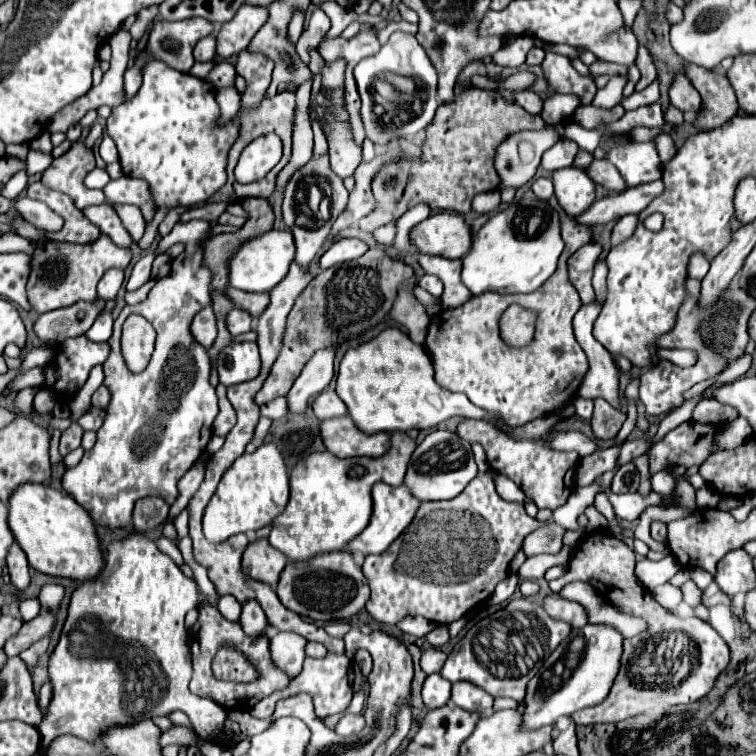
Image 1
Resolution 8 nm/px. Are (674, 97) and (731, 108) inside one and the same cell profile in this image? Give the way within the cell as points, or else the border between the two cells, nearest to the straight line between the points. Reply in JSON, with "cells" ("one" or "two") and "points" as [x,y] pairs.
{"cells":"two","points":[[683,72],[691,81],[693,87],[701,94],[701,108],[692,114]]}

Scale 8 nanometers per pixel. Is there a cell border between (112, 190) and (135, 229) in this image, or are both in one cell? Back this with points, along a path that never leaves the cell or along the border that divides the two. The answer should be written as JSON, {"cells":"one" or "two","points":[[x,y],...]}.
{"cells":"two","points":[[112,204],[136,205],[143,214],[146,226]]}

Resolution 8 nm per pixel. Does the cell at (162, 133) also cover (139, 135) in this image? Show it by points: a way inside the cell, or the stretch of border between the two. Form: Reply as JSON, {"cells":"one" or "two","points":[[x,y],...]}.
{"cells":"one","points":[[149,127]]}

